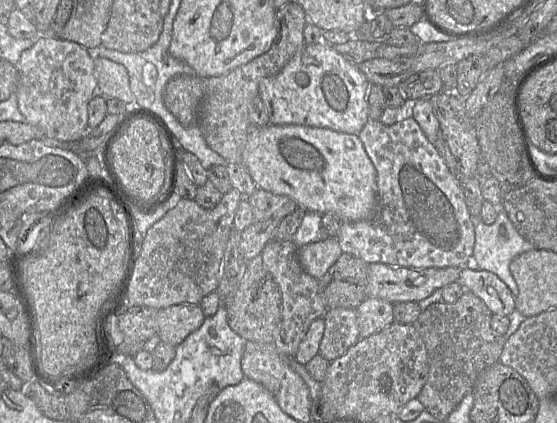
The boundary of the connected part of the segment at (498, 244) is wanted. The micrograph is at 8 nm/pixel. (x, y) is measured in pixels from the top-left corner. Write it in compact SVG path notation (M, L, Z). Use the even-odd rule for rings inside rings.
M501 205L498 206L497 209L497 218L491 225L484 224L481 220L481 216L472 219L475 233L472 263L479 269L490 271L497 275L507 285L515 298L518 295L518 287L510 272L510 263L520 254L536 248L532 243L520 236L520 234L516 231L510 222L506 212L502 209ZM501 227L505 227L506 229L505 236L500 234L499 229Z

